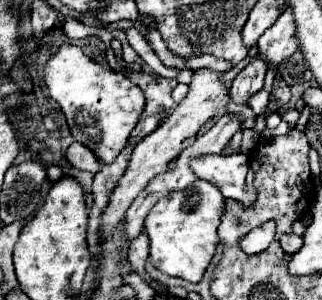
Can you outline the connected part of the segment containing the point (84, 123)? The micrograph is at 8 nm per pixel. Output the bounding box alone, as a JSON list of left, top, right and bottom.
[44,44,144,164]

